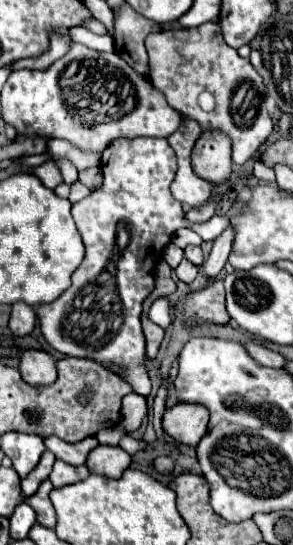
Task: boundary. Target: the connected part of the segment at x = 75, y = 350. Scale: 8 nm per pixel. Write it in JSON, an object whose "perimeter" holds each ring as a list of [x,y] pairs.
{"perimeter":[[[138,136],[138,138],[118,138],[108,146],[108,150],[102,156],[102,172],[104,172],[104,186],[98,192],[92,192],[88,198],[80,200],[72,206],[72,216],[76,222],[76,228],[84,240],[86,246],[86,258],[82,266],[72,274],[72,284],[68,290],[60,294],[54,302],[42,304],[38,308],[40,328],[48,344],[74,358],[88,358],[102,366],[120,366],[126,370],[126,380],[132,384],[136,394],[148,396],[150,394],[150,378],[144,368],[144,354],[146,354],[146,342],[144,332],[140,324],[142,316],[142,302],[154,288],[154,266],[162,258],[164,246],[170,244],[172,234],[178,228],[192,228],[203,241],[214,241],[214,238],[230,224],[232,215],[242,212],[252,197],[250,187],[244,187],[238,192],[236,200],[225,216],[213,216],[202,226],[190,226],[184,220],[182,204],[172,196],[170,184],[176,176],[176,154],[166,138],[150,138],[150,136]]]}

